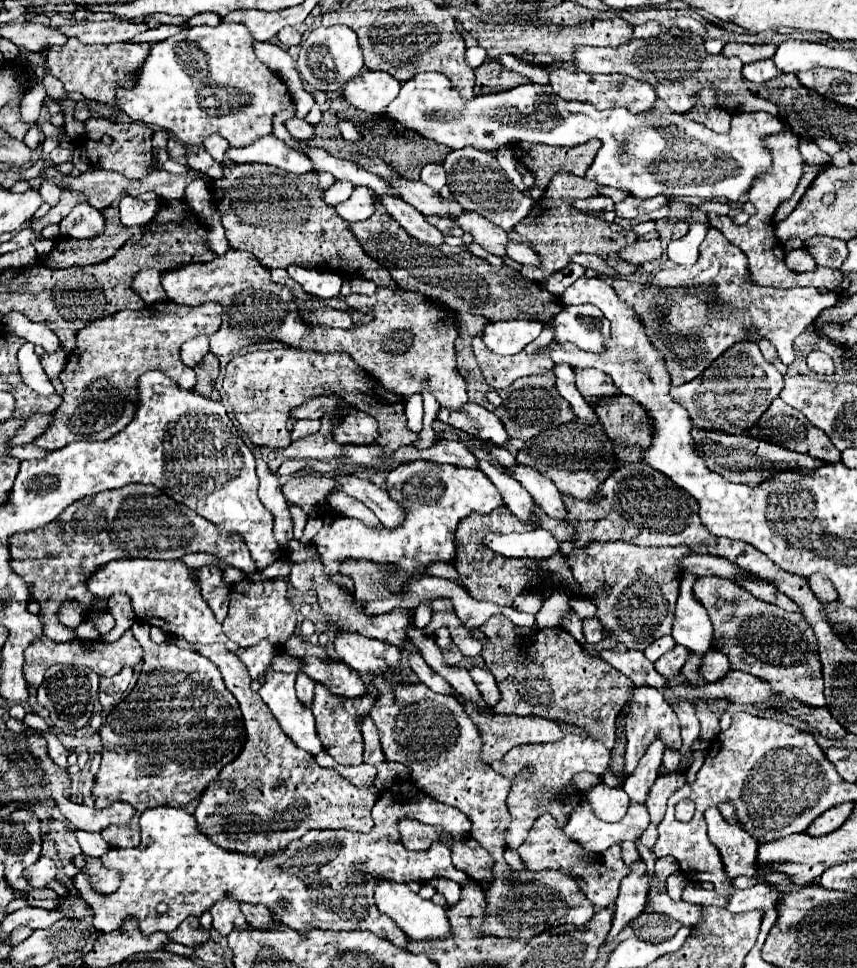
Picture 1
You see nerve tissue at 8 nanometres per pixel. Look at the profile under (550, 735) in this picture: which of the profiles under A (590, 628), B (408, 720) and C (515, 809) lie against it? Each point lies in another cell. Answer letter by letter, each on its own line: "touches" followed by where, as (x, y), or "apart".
A: apart
B: touches (480, 734)
C: touches (526, 743)

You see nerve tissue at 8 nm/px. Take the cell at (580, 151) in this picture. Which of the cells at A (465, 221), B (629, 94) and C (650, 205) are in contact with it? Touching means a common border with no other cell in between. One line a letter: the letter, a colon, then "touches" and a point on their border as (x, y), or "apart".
A: apart
B: apart
C: apart

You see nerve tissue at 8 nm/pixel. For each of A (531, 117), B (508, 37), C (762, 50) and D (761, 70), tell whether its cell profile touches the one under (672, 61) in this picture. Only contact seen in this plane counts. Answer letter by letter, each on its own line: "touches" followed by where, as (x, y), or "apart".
A: touches (756, 110)
B: touches (599, 46)
C: touches (733, 56)
D: touches (742, 73)

